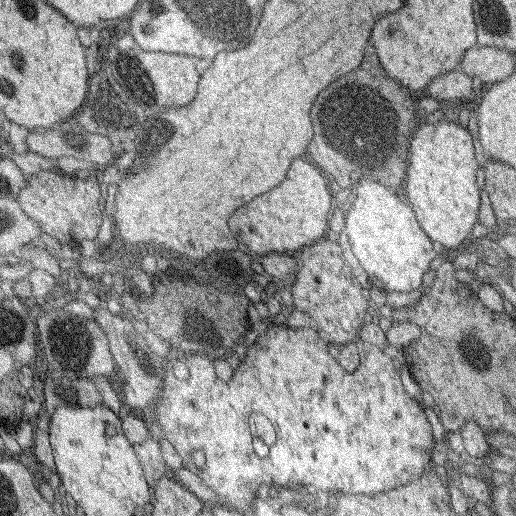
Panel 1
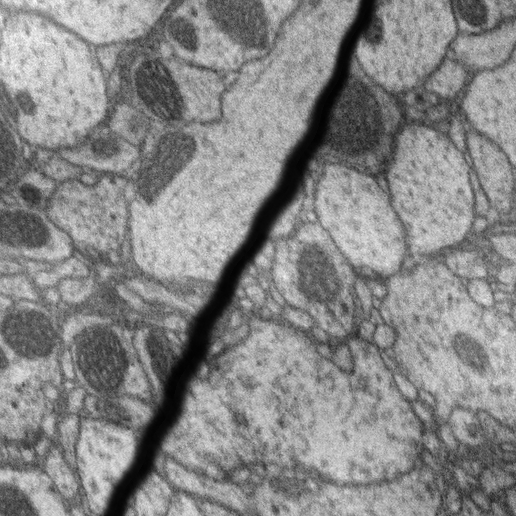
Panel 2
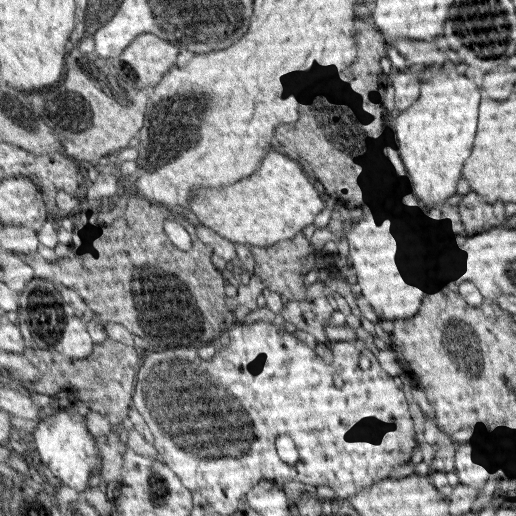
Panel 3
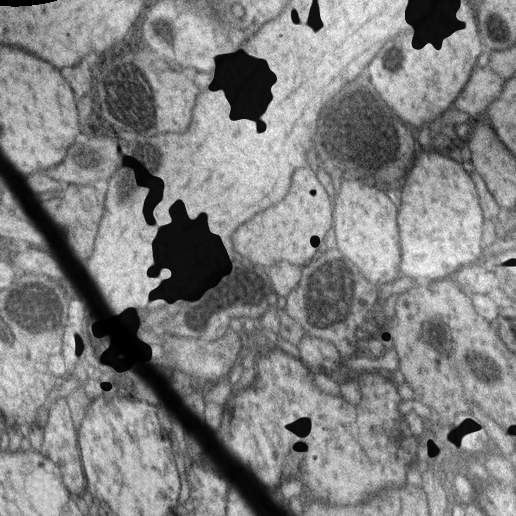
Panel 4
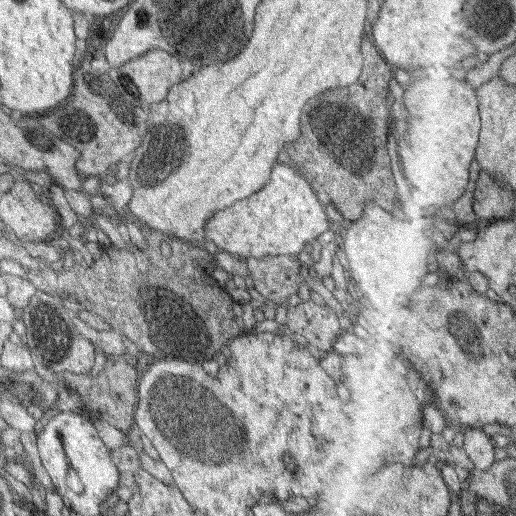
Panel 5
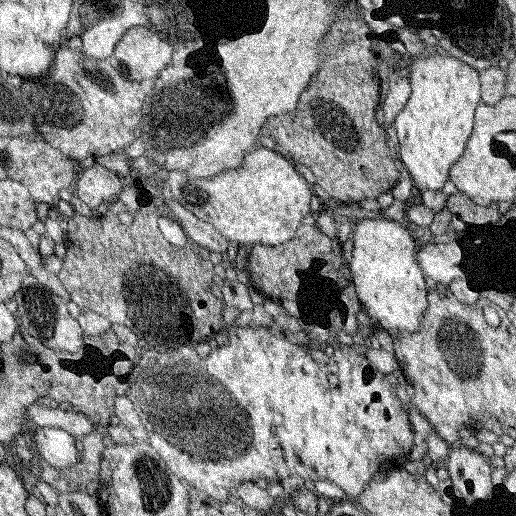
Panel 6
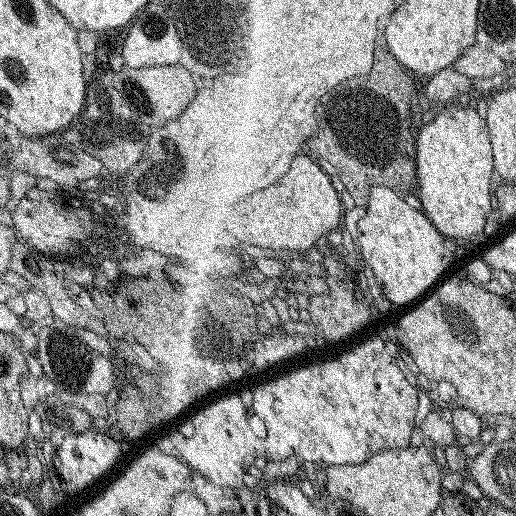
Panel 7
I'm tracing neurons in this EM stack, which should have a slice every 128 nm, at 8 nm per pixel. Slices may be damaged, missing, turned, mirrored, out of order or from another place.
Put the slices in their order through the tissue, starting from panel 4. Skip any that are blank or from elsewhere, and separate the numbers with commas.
4, 2, 1, 7, 5, 3, 6

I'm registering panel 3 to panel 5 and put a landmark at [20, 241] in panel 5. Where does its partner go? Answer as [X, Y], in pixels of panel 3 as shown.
[22, 230]

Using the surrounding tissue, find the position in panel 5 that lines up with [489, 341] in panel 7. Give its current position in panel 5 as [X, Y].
[496, 351]

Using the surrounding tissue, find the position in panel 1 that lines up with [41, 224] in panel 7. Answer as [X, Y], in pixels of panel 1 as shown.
[37, 204]

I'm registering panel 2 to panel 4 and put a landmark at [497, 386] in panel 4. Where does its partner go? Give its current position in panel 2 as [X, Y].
[493, 375]

